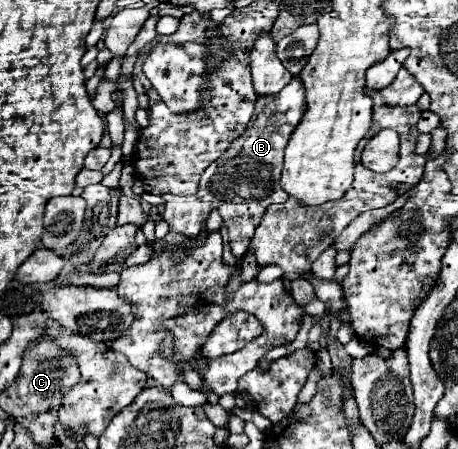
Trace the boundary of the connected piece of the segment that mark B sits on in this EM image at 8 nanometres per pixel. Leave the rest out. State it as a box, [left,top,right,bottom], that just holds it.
[163,79,305,257]

